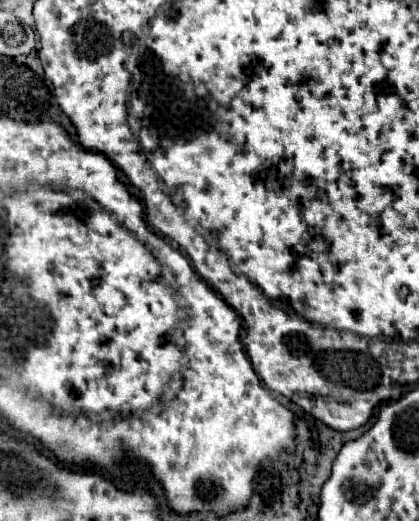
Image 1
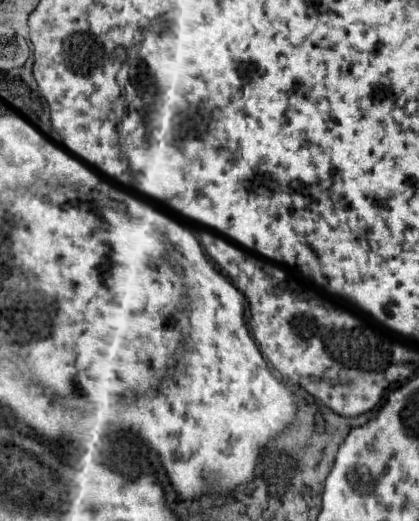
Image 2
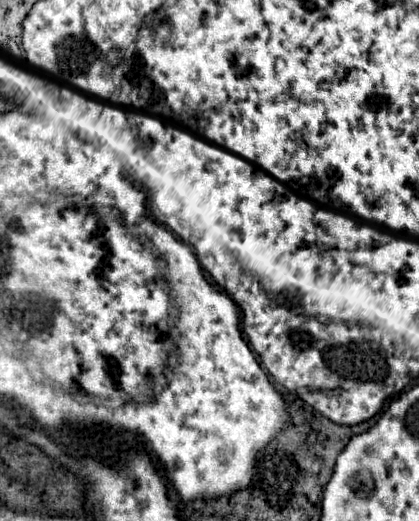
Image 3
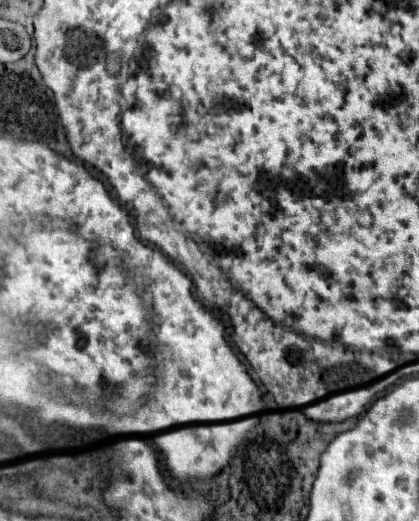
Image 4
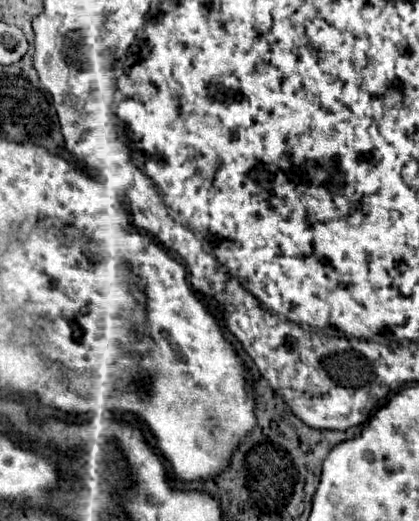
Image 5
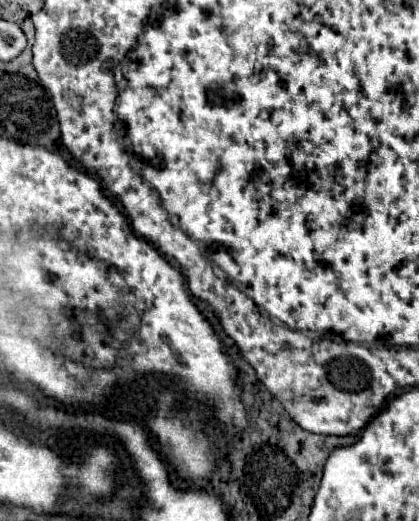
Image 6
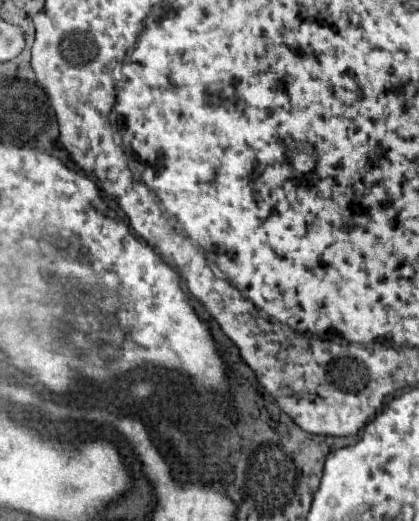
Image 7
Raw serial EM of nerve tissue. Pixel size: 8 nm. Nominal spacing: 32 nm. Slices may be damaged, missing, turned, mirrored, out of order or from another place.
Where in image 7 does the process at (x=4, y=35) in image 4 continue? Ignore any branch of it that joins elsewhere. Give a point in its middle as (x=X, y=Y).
(x=4, y=42)

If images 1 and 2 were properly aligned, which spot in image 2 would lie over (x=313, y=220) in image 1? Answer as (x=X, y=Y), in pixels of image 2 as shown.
(x=305, y=229)

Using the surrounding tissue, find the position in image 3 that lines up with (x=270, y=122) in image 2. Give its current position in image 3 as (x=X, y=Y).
(x=267, y=124)

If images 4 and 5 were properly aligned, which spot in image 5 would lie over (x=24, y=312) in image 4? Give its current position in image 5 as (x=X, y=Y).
(x=20, y=304)

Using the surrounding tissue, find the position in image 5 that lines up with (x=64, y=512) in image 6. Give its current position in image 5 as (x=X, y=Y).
(x=65, y=516)

